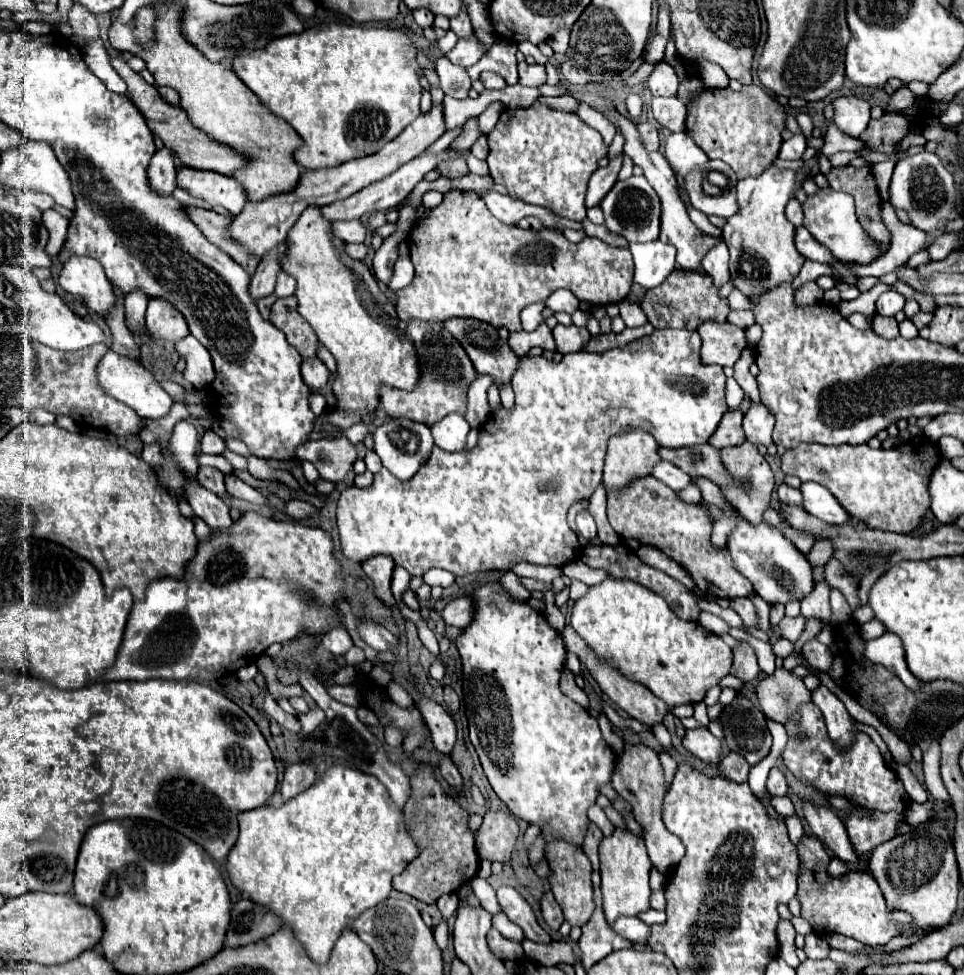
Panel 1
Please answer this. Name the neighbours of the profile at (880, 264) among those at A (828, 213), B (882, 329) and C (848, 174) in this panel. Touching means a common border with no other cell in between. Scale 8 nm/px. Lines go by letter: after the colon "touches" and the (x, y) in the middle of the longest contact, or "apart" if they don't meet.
A: touches (861, 263)
B: apart
C: touches (885, 226)

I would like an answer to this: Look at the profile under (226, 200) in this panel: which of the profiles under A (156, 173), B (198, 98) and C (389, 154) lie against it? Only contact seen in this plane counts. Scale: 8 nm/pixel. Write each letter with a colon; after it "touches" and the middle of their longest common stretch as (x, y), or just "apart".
A: touches (176, 175)
B: touches (243, 187)
C: touches (241, 210)

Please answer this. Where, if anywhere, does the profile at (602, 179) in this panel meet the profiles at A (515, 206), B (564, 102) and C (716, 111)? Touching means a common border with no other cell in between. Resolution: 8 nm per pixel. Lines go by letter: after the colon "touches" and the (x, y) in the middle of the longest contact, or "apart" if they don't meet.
A: apart
B: apart
C: apart

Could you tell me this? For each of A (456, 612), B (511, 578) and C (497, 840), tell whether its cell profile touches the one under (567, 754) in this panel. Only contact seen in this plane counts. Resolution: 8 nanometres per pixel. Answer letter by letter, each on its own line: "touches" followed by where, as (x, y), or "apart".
A: touches (472, 611)
B: touches (510, 592)
C: touches (513, 814)

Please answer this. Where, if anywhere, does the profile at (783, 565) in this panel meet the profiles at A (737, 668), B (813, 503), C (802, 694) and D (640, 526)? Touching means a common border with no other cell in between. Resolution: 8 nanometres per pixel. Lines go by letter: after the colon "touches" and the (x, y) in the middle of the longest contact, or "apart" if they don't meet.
A: apart
B: apart
C: apart
D: touches (737, 569)

